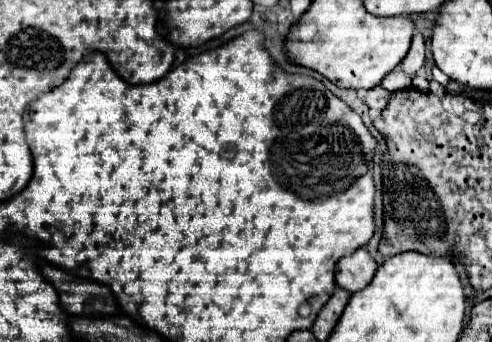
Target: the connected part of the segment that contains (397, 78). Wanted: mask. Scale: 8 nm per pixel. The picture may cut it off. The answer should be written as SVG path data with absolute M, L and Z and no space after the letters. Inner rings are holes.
M395 68L393 72L389 72L389 74L381 80L381 86L385 86L389 92L397 92L397 90L403 90L403 88L411 86L411 78L407 78L401 68Z

